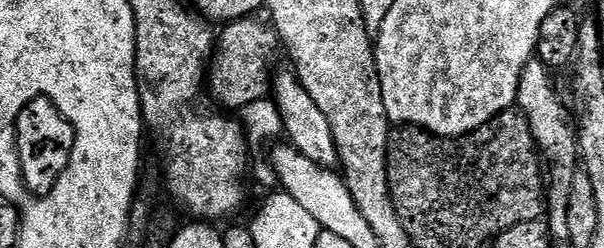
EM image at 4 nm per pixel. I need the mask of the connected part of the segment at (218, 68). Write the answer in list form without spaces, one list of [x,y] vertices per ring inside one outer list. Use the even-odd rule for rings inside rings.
[[[258,17],[241,19],[225,24],[217,36],[217,51],[208,68],[208,91],[209,94],[210,91],[214,94],[215,101],[222,106],[219,108],[227,112],[241,112],[243,107],[252,105],[252,101],[260,101],[271,94],[270,70],[274,67],[274,46],[277,48],[280,40],[277,34],[263,23]]]

